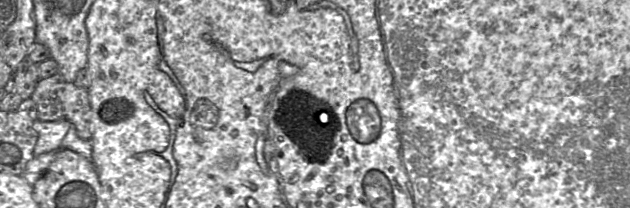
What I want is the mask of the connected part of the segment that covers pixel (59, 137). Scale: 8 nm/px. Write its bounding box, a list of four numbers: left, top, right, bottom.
[33,119,92,160]

